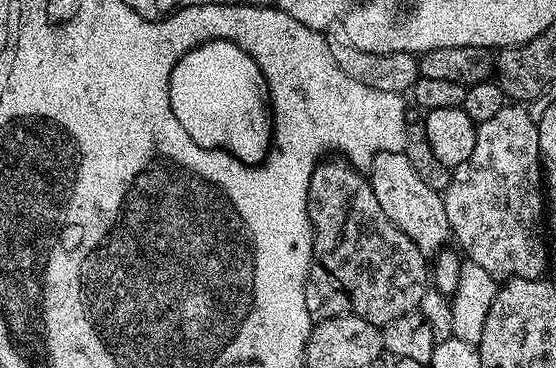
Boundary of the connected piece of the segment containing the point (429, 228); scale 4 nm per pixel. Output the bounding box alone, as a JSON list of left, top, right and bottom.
[367,151,451,255]

